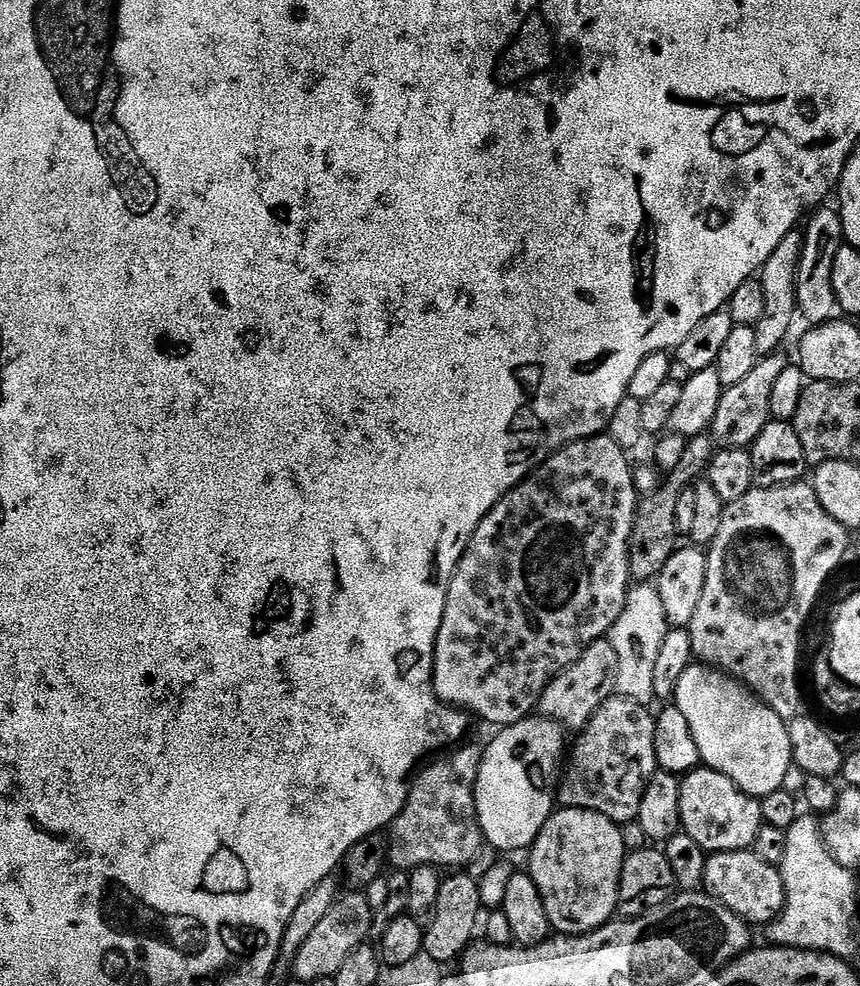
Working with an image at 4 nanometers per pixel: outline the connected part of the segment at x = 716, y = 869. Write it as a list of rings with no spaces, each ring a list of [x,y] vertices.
[[[753,850],[711,853],[706,862],[703,891],[752,926],[771,924],[787,904],[779,867],[764,861]]]

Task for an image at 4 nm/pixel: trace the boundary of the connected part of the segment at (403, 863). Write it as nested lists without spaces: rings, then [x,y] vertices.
[[[457,747],[453,756],[430,765],[411,781],[408,801],[390,825],[388,858],[393,869],[460,870],[479,854],[480,847],[485,847],[476,813],[476,783],[484,754],[479,747],[464,747]]]

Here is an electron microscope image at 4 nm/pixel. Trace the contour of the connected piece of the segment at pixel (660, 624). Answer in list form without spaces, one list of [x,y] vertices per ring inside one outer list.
[[[633,587],[628,593],[622,614],[618,614],[618,622],[614,622],[610,633],[614,654],[618,654],[616,686],[619,695],[629,696],[631,700],[637,700],[645,706],[657,699],[654,690],[654,662],[658,662],[658,650],[662,650],[662,642],[669,630],[666,606],[662,606],[662,598],[655,587]]]

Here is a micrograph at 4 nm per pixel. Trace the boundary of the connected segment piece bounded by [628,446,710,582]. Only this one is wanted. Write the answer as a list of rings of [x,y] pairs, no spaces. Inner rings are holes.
[[[689,446],[682,462],[661,483],[655,492],[647,493],[636,505],[636,517],[632,523],[632,537],[628,543],[628,570],[636,582],[652,582],[659,576],[662,566],[677,551],[678,531],[676,526],[676,507],[680,492],[705,475],[710,459],[709,449]]]

